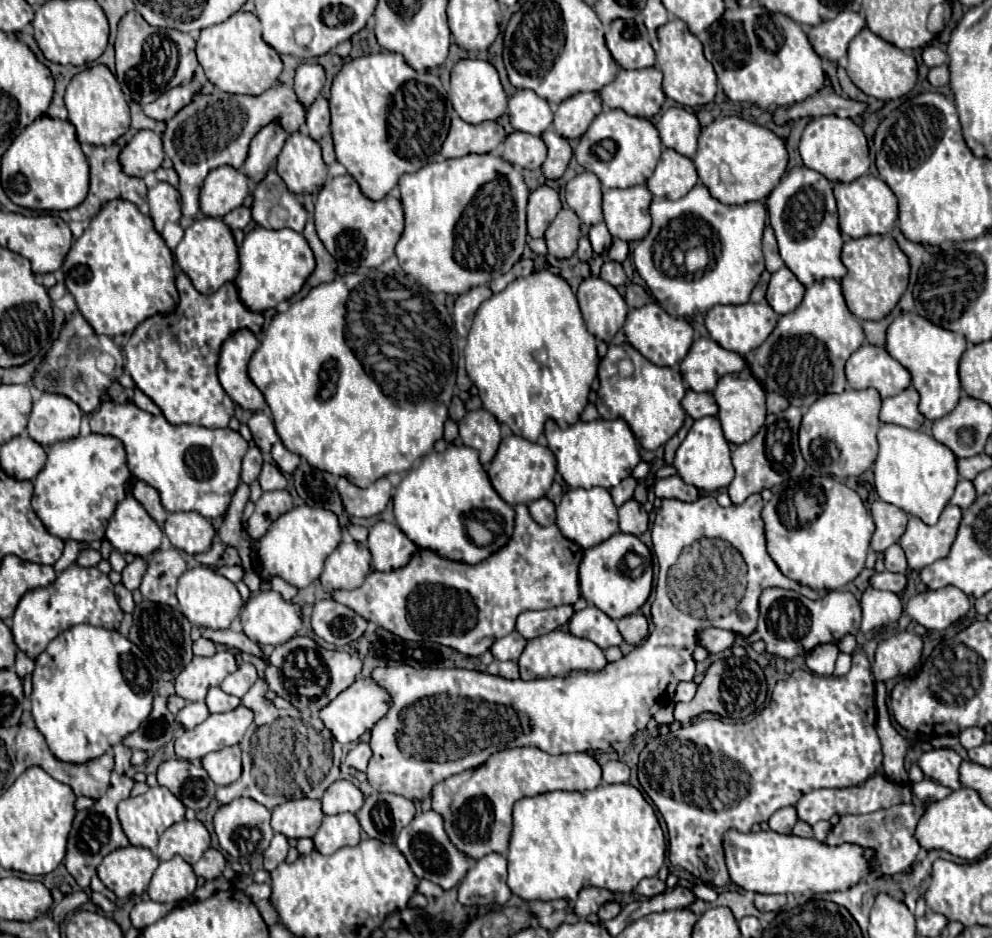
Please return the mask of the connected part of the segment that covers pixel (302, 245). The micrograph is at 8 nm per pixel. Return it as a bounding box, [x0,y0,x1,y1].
[235,227,315,311]

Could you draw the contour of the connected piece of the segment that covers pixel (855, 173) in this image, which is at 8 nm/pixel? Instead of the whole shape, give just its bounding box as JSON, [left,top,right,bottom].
[799,115,869,181]

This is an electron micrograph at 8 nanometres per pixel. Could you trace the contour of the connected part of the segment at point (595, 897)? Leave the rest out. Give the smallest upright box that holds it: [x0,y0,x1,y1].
[571,887,613,919]

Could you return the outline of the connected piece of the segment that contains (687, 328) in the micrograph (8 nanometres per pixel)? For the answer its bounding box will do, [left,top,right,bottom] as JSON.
[623,303,693,367]

